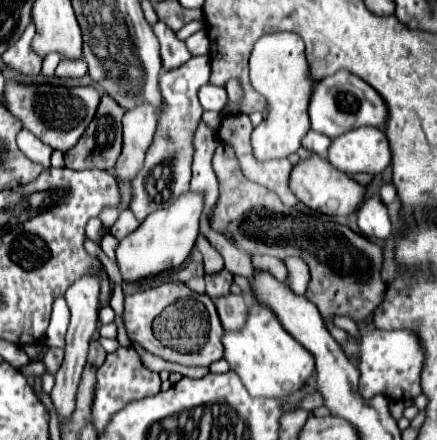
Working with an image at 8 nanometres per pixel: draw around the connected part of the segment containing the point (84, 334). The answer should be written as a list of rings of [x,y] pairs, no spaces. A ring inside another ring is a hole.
[[[88,276],[88,278],[76,280],[64,294],[68,308],[72,312],[72,320],[70,320],[70,328],[68,328],[68,334],[66,334],[66,358],[64,358],[60,370],[54,374],[56,384],[54,384],[52,394],[50,394],[60,422],[68,422],[74,414],[74,408],[76,408],[76,392],[78,392],[80,376],[84,372],[84,366],[86,366],[86,360],[88,360],[88,346],[90,346],[92,334],[94,334],[96,322],[98,322],[98,290],[100,288],[98,288],[96,278]]]

